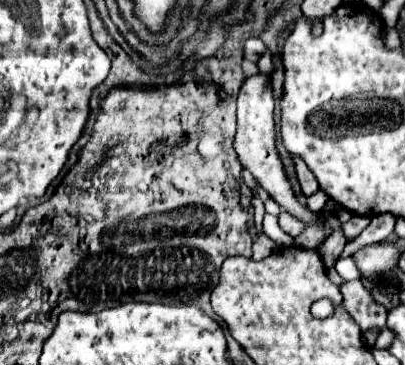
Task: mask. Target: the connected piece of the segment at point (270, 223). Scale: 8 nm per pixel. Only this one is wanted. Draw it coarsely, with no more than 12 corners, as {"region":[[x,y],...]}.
{"region":[[265,213],[263,233],[277,247],[293,247],[289,237],[277,223],[275,215]]}

